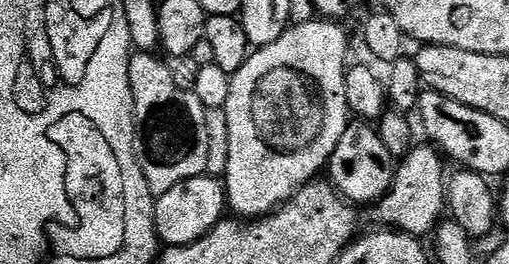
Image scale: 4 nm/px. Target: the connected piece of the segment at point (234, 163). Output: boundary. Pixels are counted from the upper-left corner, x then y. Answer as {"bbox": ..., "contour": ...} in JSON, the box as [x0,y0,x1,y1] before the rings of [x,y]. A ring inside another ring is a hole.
{"bbox":[224,21,348,221],"contour":[[[315,21],[300,23],[286,28],[284,34],[272,45],[259,47],[246,58],[244,65],[234,75],[230,76],[228,101],[224,108],[226,114],[226,175],[224,174],[224,190],[229,210],[235,216],[246,221],[253,221],[263,215],[271,214],[278,210],[282,204],[287,203],[300,188],[307,183],[315,182],[318,175],[323,174],[324,168],[329,164],[336,145],[340,145],[340,137],[344,137],[344,129],[348,122],[348,108],[346,105],[346,31],[343,24],[338,21]]]}

